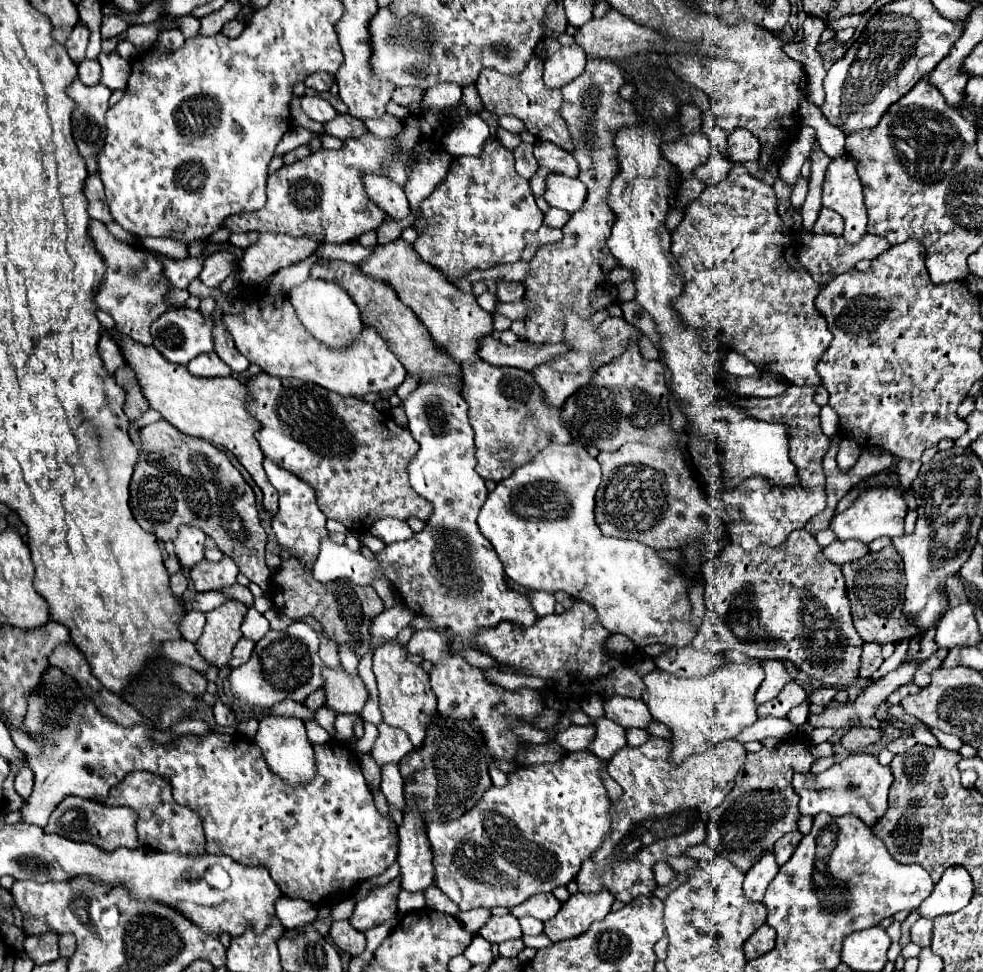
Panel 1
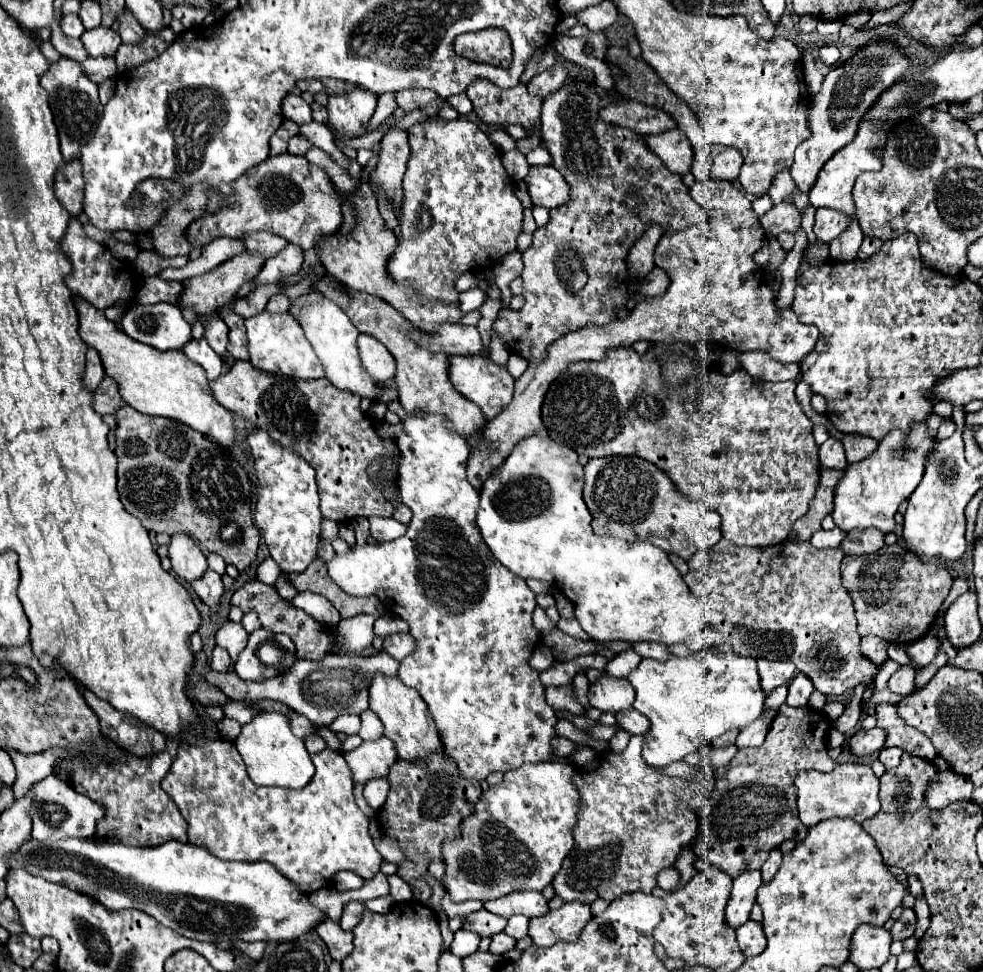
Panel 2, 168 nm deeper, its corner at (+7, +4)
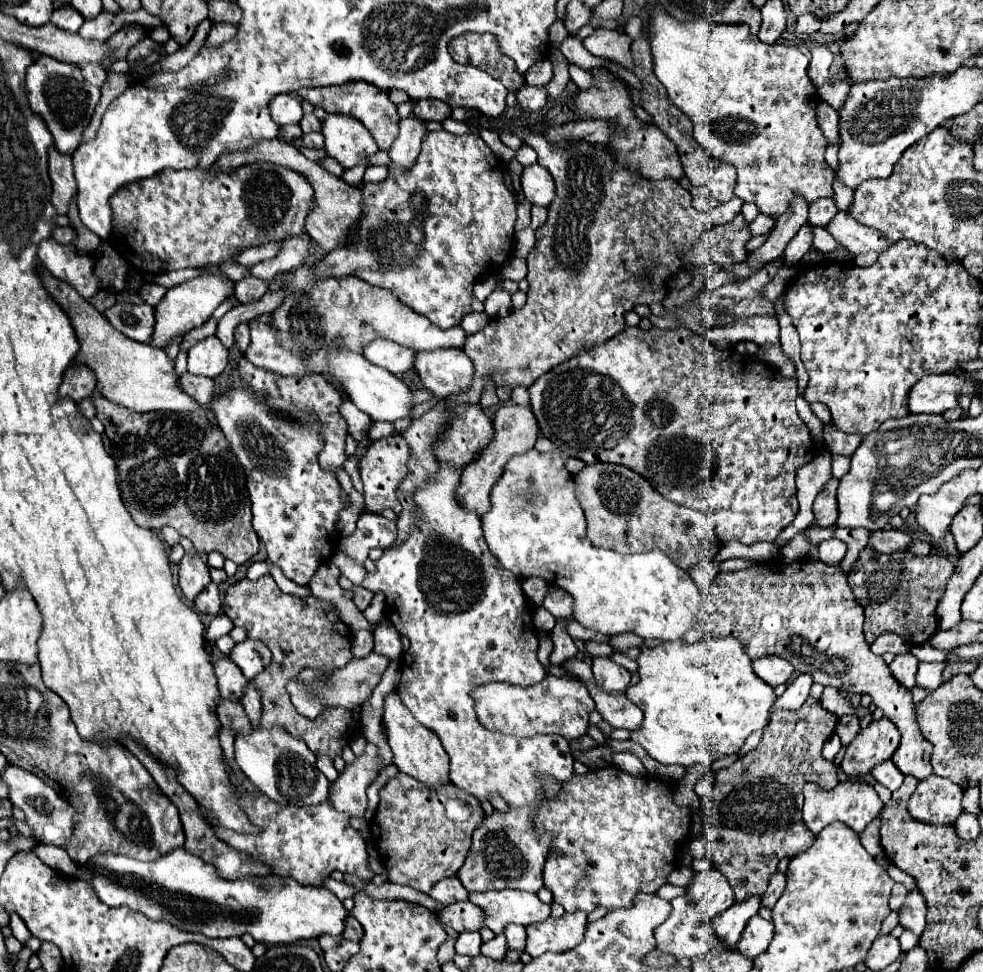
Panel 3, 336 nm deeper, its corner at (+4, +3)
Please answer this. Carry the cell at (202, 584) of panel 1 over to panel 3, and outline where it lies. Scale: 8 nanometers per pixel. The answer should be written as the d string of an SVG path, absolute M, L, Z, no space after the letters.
M209 583L195 599L195 609L199 613L209 613L209 615L219 615L221 613L221 597L219 589L215 583Z

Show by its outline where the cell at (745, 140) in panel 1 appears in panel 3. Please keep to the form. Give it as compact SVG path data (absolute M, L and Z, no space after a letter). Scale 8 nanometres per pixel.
M713 161L715 165L715 173L711 175L711 181L709 181L709 189L711 189L711 195L719 201L719 203L725 203L733 197L733 189L735 189L735 183L737 183L737 173L733 169L733 165L725 165L725 163L717 163Z

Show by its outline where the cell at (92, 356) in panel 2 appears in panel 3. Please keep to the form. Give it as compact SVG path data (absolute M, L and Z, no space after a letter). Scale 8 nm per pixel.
M69 367L63 373L63 381L59 385L59 399L71 397L75 403L79 403L85 397L91 397L95 391L95 375L89 367Z

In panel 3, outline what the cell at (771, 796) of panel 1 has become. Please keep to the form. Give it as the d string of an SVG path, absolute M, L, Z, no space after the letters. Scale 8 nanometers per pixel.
M809 697L801 709L775 709L769 717L769 725L763 731L763 739L755 751L737 759L731 767L715 773L713 783L725 783L715 791L715 819L719 819L719 809L727 803L727 797L739 789L739 785L751 785L749 793L741 797L749 799L749 807L739 811L739 807L729 807L731 815L725 817L721 827L719 849L707 849L705 857L729 879L735 901L741 903L751 895L763 895L771 873L777 873L777 865L785 857L795 857L809 849L815 841L815 835L809 833L807 825L801 819L803 805L803 785L805 779L815 779L817 785L837 785L837 767L831 761L821 757L823 743L833 735L837 717L821 707L821 703Z

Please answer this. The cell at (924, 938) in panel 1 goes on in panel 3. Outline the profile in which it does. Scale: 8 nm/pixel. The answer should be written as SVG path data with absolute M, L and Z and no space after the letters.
M909 891L907 899L903 901L903 905L901 905L901 909L897 913L899 913L899 925L903 929L913 931L915 935L923 933L927 907L925 907L925 901L923 901L919 891Z

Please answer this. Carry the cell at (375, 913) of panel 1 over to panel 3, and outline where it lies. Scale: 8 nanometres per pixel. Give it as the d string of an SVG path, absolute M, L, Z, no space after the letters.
M347 917L347 921L345 921L345 931L343 931L343 937L345 937L345 939L349 939L349 941L359 941L359 939L363 937L363 929L361 929L361 925L357 923L357 919L353 919L353 917Z

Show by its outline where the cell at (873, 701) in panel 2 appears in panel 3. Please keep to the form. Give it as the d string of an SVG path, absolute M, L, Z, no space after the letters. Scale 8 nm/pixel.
M947 661L944 662L920 662L917 669L917 683L923 685L924 689L928 691L934 691L943 683L941 675L945 671L945 665Z

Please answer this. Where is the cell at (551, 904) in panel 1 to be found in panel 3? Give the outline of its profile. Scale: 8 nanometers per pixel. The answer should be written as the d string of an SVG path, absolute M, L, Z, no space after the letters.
M489 891L489 893L469 893L469 901L479 905L485 911L485 927L493 933L503 933L505 925L519 923L531 925L545 921L551 913L551 907L535 893L521 891Z

